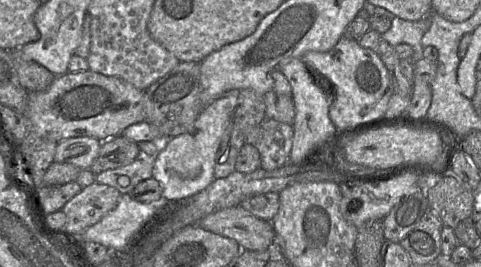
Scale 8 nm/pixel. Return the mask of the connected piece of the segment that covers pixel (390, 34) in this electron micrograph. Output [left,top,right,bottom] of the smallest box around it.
[381,16,430,60]

